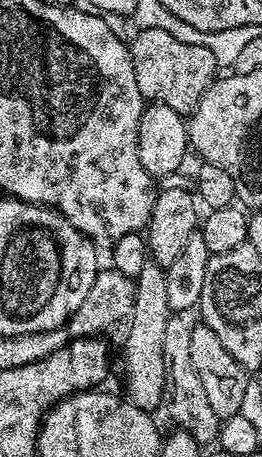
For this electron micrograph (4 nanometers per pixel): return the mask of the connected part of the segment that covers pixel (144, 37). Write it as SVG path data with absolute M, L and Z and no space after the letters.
M142 29L135 33L136 37L130 40L132 61L134 62L134 78L138 81L138 90L146 102L170 106L170 110L181 114L191 114L196 109L202 94L217 79L218 67L214 55L205 46L194 46L193 43L183 43L180 39L166 34L165 30Z

